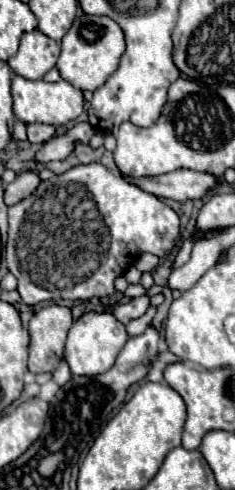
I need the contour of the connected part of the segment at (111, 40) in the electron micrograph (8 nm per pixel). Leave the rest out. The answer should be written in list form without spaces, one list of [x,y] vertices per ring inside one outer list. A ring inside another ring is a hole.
[[[79,16],[69,32],[63,36],[61,44],[61,56],[57,60],[57,70],[63,80],[71,82],[73,86],[81,90],[95,90],[105,84],[107,76],[115,72],[119,64],[119,56],[123,54],[125,48],[125,36],[119,24],[107,16]]]

